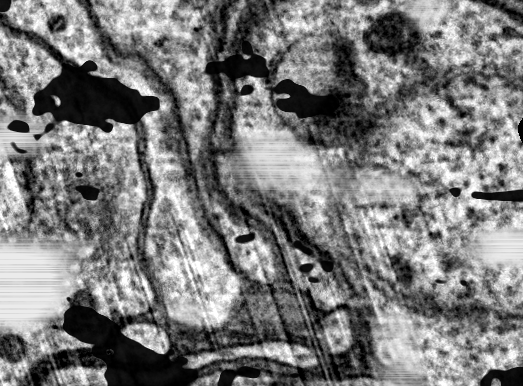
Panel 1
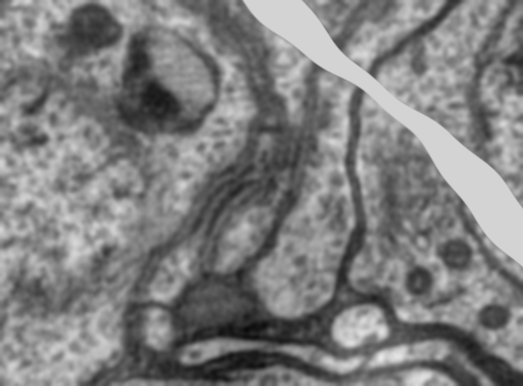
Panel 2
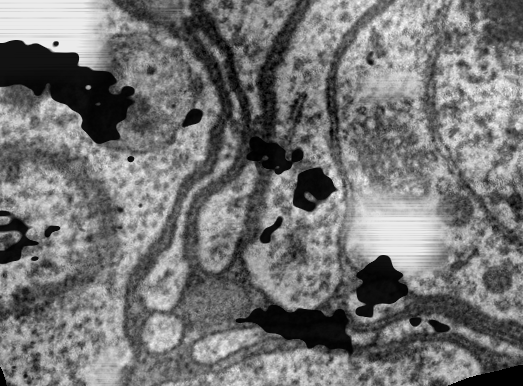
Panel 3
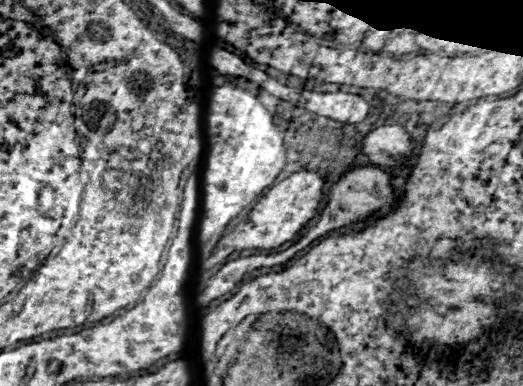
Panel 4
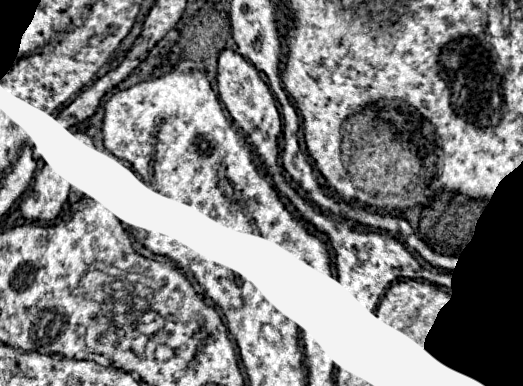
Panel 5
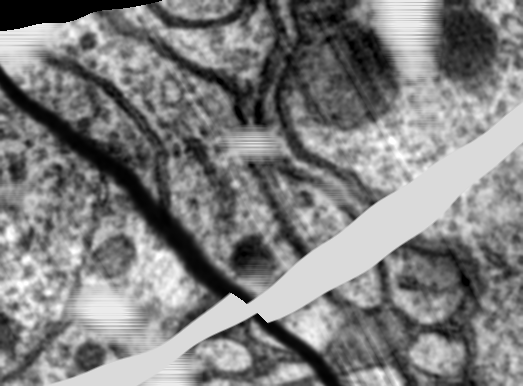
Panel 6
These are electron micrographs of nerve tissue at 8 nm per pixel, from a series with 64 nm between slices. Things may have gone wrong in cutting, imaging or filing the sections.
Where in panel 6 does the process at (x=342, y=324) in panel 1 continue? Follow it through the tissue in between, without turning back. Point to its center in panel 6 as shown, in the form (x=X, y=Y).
(x=438, y=355)

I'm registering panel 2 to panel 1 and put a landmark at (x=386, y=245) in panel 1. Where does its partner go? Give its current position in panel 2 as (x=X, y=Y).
(x=116, y=237)

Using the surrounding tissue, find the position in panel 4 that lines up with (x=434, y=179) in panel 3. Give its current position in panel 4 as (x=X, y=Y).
(x=100, y=149)

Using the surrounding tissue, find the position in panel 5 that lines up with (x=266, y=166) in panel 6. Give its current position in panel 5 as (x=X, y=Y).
(x=280, y=170)

